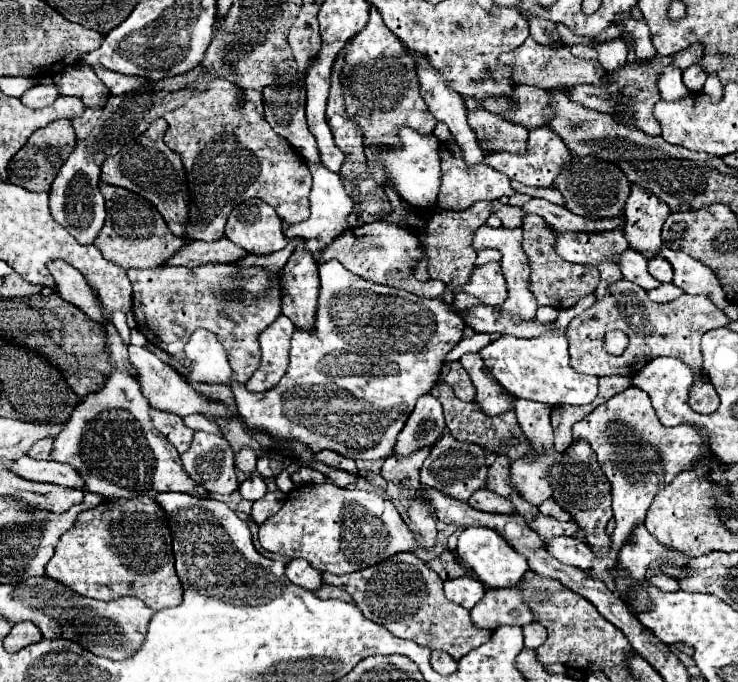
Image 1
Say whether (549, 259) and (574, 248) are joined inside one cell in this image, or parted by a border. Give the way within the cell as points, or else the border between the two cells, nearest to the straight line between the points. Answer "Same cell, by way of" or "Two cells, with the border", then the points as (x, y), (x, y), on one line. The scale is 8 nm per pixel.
Two cells, with the border (557, 233), (555, 248), (560, 257), (573, 264), (591, 265), (599, 272), (600, 282), (595, 294)

